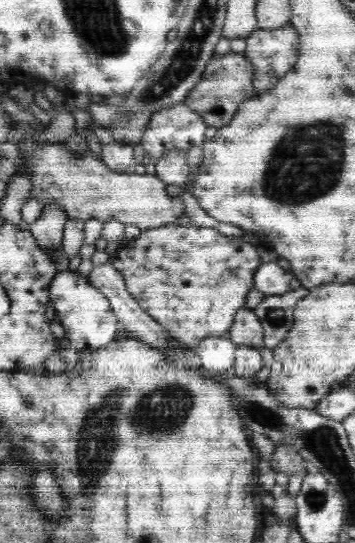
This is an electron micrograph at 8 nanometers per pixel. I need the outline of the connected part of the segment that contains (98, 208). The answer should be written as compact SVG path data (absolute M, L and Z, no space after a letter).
M29 134L21 139L19 160L27 165L32 189L28 200L37 200L41 206L53 206L55 203L69 219L99 219L101 224L111 219L124 225L134 225L141 232L149 228L158 228L173 223L184 214L181 196L169 197L167 185L156 174L136 174L115 172L103 162L99 162L89 151L83 156L75 156L63 144L47 145L39 143L35 135Z

